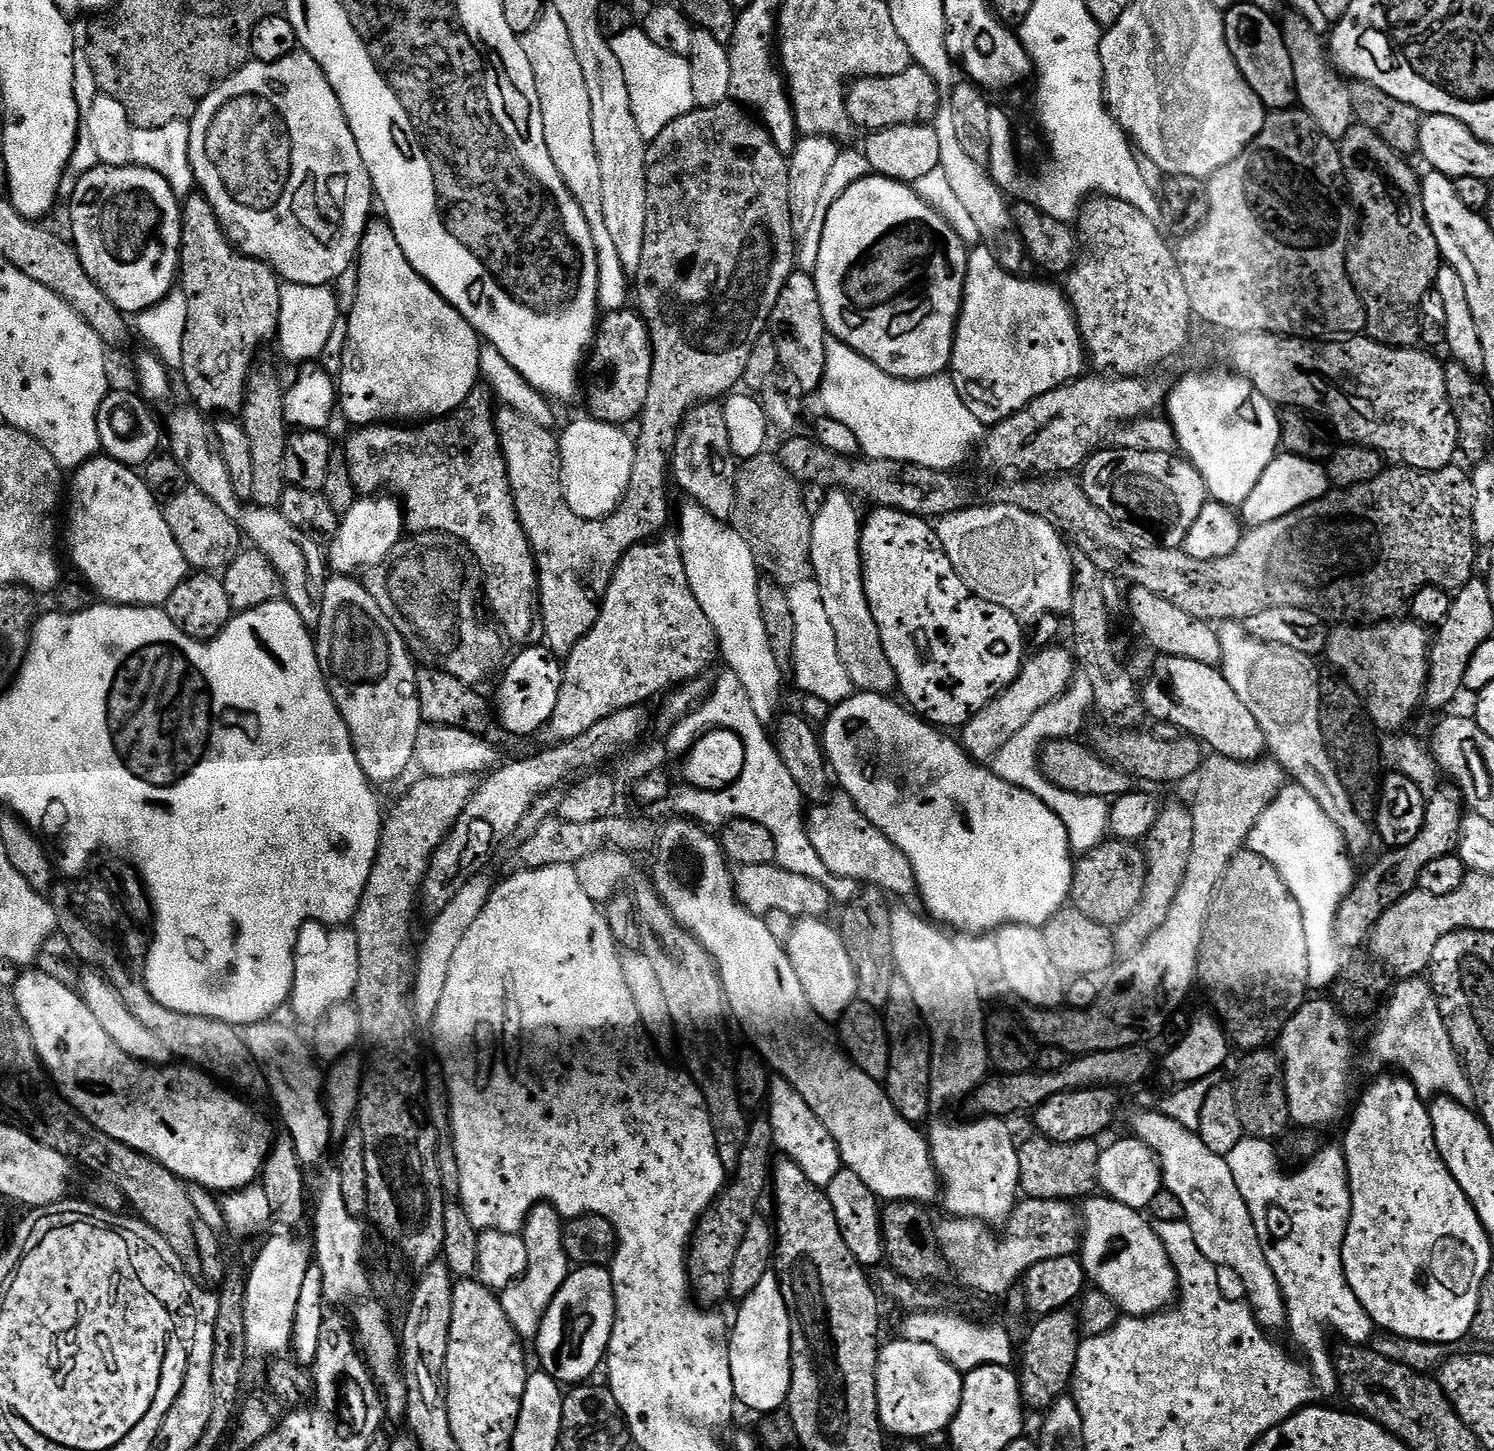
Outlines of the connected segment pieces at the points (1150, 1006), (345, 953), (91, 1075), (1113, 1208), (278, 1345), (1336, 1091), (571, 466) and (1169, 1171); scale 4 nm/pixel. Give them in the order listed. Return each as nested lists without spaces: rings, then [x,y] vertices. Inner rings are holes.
[[[1209,755],[1194,777],[1196,793],[1190,799],[1192,817],[1194,818],[1194,842],[1190,849],[1190,859],[1186,865],[1186,875],[1182,877],[1182,886],[1178,886],[1178,898],[1162,921],[1162,926],[1146,938],[1146,942],[1137,952],[1131,953],[1124,961],[1115,965],[1111,973],[1112,981],[1103,985],[1092,1005],[1083,1010],[1057,1010],[1054,1008],[1025,1007],[1024,1024],[1027,1035],[1033,1041],[1044,1046],[1055,1046],[1069,1054],[1085,1052],[1113,1052],[1119,1048],[1134,1048],[1143,1045],[1147,1036],[1159,1037],[1168,1024],[1168,1019],[1181,1007],[1180,1004],[1192,992],[1192,984],[1197,983],[1196,963],[1202,946],[1202,934],[1206,930],[1206,918],[1210,906],[1230,862],[1238,853],[1245,851],[1250,830],[1262,818],[1266,806],[1278,798],[1278,794],[1289,783],[1290,777],[1282,765],[1272,758],[1255,761],[1228,759],[1225,756]]]
[[[317,920],[306,922],[298,934],[294,982],[290,1009],[304,1024],[319,1024],[327,1012],[339,1004],[347,1004],[356,995],[358,982],[358,942],[348,926],[329,926]]]
[[[38,970],[21,971],[16,977],[14,995],[16,997],[18,1010],[30,1030],[30,1038],[34,1040],[34,1046],[40,1055],[40,1062],[44,1065],[44,1071],[48,1073],[60,1095],[63,1096],[81,1116],[88,1119],[98,1130],[102,1130],[102,1134],[106,1134],[110,1138],[114,1138],[118,1142],[122,1142],[142,1154],[146,1154],[151,1160],[157,1160],[162,1166],[166,1166],[166,1170],[170,1170],[175,1174],[178,1179],[188,1184],[197,1184],[200,1187],[208,1189],[209,1192],[213,1194],[237,1192],[240,1189],[247,1188],[249,1185],[255,1185],[257,1181],[261,1179],[264,1171],[264,1163],[268,1157],[268,1151],[272,1148],[274,1143],[274,1135],[272,1136],[272,1126],[267,1118],[264,1117],[262,1113],[255,1112],[246,1101],[239,1100],[239,1098],[244,1098],[233,1094],[227,1087],[221,1086],[217,1081],[213,1080],[211,1076],[204,1075],[198,1068],[191,1066],[153,1066],[143,1064],[141,1060],[135,1060],[126,1054],[122,1054],[122,1050],[118,1050],[118,1046],[114,1046],[110,1034],[106,1034],[106,1030],[102,1030],[102,1026],[98,1026],[98,1021],[95,1020],[90,1006],[86,1006],[86,1002],[79,991],[77,991],[76,988],[62,986],[62,982],[57,982],[56,979],[48,977],[47,974],[42,974]]]
[[[1103,1194],[1093,1195],[1083,1204],[1078,1259],[1084,1265],[1085,1277],[1091,1283],[1093,1280],[1093,1285],[1107,1294],[1121,1313],[1154,1316],[1167,1309],[1178,1296],[1176,1271],[1149,1217]]]
[[[280,1234],[284,1236],[272,1236],[264,1244],[264,1249],[256,1256],[256,1261],[252,1264],[252,1269],[249,1267],[246,1272],[246,1279],[248,1285],[246,1286],[246,1302],[244,1303],[244,1314],[246,1316],[246,1346],[248,1347],[249,1357],[256,1358],[256,1356],[268,1356],[267,1358],[280,1358],[285,1355],[293,1347],[292,1345],[292,1331],[294,1330],[295,1311],[298,1308],[298,1298],[301,1297],[302,1282],[305,1281],[306,1272],[310,1265],[310,1252],[304,1248],[299,1248],[294,1241],[291,1240],[291,1235]]]
[[[1309,999],[1304,1003],[1293,1016],[1288,1018],[1287,1024],[1284,1025],[1279,1033],[1278,1041],[1280,1040],[1280,1048],[1278,1047],[1278,1055],[1282,1061],[1284,1069],[1284,1089],[1286,1090],[1286,1098],[1288,1099],[1288,1118],[1293,1125],[1299,1126],[1304,1130],[1319,1129],[1319,1124],[1328,1124],[1331,1120],[1336,1120],[1344,1112],[1344,1107],[1348,1104],[1348,1079],[1352,1076],[1352,1032],[1348,1029],[1349,1021],[1338,1011],[1335,1003],[1324,1000]]]
[[[585,418],[574,421],[564,433],[562,431],[559,433],[560,483],[564,489],[565,502],[578,518],[602,520],[623,502],[632,481],[636,453],[635,439],[631,435],[628,437],[624,431],[623,427],[615,424],[605,424],[602,420]]]
[[[1158,1110],[1138,1113],[1132,1120],[1131,1135],[1155,1152],[1156,1159],[1160,1161],[1163,1187],[1182,1202],[1184,1220],[1194,1234],[1198,1250],[1202,1250],[1202,1254],[1206,1254],[1217,1268],[1230,1266],[1230,1270],[1241,1276],[1248,1295],[1246,1303],[1261,1328],[1283,1329],[1288,1319],[1288,1306],[1284,1303],[1278,1278],[1274,1278],[1274,1270],[1270,1270],[1265,1246],[1259,1241],[1238,1176],[1230,1172],[1225,1157],[1209,1150],[1193,1129],[1183,1128]]]

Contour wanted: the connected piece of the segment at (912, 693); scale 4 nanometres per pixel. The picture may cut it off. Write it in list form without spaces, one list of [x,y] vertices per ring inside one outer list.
[[[876,508],[873,513],[869,520],[867,517],[866,523],[860,530],[860,562],[864,569],[864,593],[868,595],[868,605],[874,614],[874,622],[878,622],[886,658],[890,662],[890,666],[894,666],[898,692],[905,696],[903,699],[910,705],[911,711],[927,720],[929,724],[939,726],[944,730],[952,730],[948,728],[956,727],[959,729],[967,724],[968,719],[974,714],[978,714],[978,710],[985,708],[998,693],[1010,687],[1020,672],[1020,666],[1026,659],[1024,632],[1020,629],[1023,628],[1021,621],[1017,620],[1014,614],[1010,614],[1010,610],[1002,610],[1002,606],[994,606],[994,602],[986,602],[972,594],[971,590],[962,582],[962,578],[958,578],[950,558],[944,553],[937,529],[933,525],[931,528],[928,525],[931,523],[925,517],[911,516],[905,512],[899,512],[897,508]]]

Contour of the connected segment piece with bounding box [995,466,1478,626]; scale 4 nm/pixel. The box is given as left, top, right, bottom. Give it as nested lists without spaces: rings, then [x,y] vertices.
[[[1396,466],[1391,469],[1393,472],[1385,470],[1380,473],[1378,478],[1368,480],[1365,484],[1356,484],[1353,488],[1329,491],[1328,495],[1323,496],[1322,499],[1302,506],[1274,522],[1266,522],[1257,528],[1249,527],[1245,531],[1244,537],[1238,542],[1238,550],[1234,550],[1234,554],[1226,554],[1226,558],[1214,558],[1210,562],[1198,562],[1198,558],[1190,558],[1178,548],[1146,548],[1133,542],[1121,528],[1112,523],[1112,520],[1102,510],[1098,510],[1090,502],[1090,498],[1084,492],[1083,483],[1068,474],[1052,474],[1047,478],[1036,478],[1040,480],[1016,480],[1013,484],[998,489],[995,499],[999,503],[1012,504],[1016,508],[1026,510],[1030,514],[1050,522],[1067,537],[1073,549],[1086,554],[1086,557],[1094,562],[1094,566],[1097,567],[1100,574],[1107,574],[1109,577],[1119,578],[1121,581],[1129,580],[1127,582],[1129,585],[1150,590],[1150,594],[1158,594],[1158,598],[1172,602],[1174,606],[1178,606],[1178,610],[1186,610],[1186,614],[1199,620],[1243,622],[1250,619],[1254,614],[1262,614],[1262,610],[1271,610],[1274,607],[1300,607],[1302,610],[1323,614],[1325,617],[1327,617],[1326,615],[1333,616],[1334,619],[1340,620],[1336,622],[1344,626],[1375,626],[1381,622],[1392,622],[1403,617],[1400,615],[1403,612],[1405,615],[1409,611],[1414,594],[1418,594],[1418,590],[1422,590],[1426,586],[1433,584],[1445,590],[1458,590],[1474,579],[1475,572],[1472,571],[1476,568],[1476,551],[1478,551],[1474,532],[1474,486],[1471,475],[1456,467],[1449,466],[1437,472],[1417,472],[1415,468]]]

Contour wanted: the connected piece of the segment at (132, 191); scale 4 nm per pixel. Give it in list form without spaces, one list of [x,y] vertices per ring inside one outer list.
[[[97,166],[81,175],[72,192],[71,243],[80,255],[86,274],[100,287],[102,294],[125,314],[139,314],[162,302],[174,291],[180,270],[182,246],[181,197],[170,190],[170,182],[162,174],[139,166],[106,168]]]

